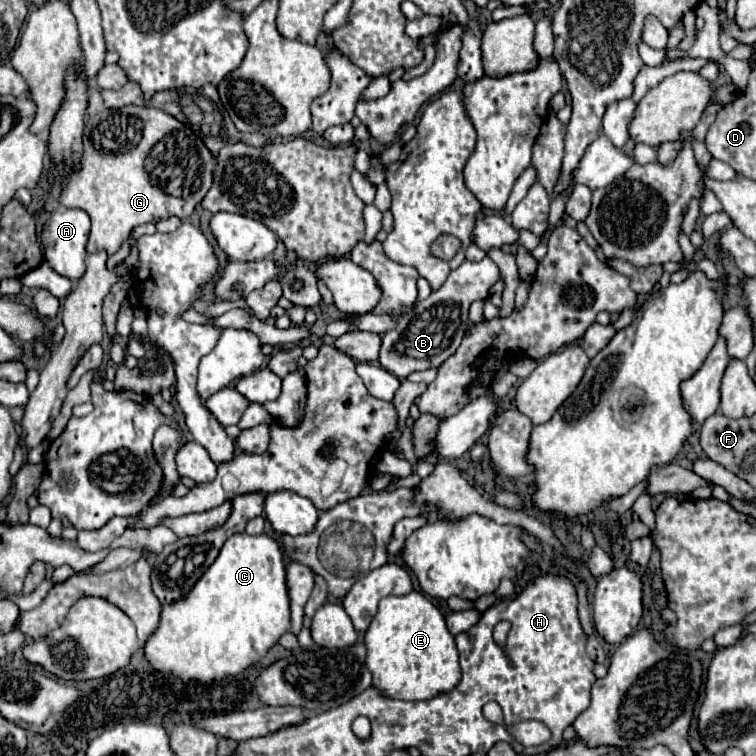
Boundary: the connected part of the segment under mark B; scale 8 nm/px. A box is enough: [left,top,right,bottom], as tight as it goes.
[379,257,501,379]

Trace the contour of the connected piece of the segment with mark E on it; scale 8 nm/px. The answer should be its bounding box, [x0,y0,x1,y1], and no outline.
[365,591,461,699]

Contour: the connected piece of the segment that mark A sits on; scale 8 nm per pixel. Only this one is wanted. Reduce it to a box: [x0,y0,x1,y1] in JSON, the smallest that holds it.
[41,209,89,281]

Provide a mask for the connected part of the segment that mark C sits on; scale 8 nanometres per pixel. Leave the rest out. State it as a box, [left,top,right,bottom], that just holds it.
[145,535,291,681]

